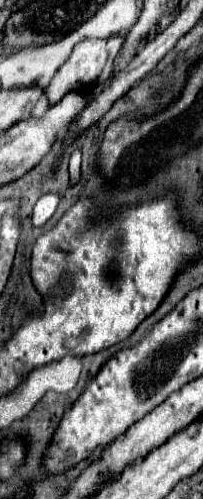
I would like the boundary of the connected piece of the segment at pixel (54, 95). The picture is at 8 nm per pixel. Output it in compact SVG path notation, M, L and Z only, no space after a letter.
M114 34L114 36L108 36L108 38L88 38L88 40L80 42L72 50L70 58L60 66L58 74L52 78L52 82L44 90L46 96L48 96L48 100L50 100L50 104L54 104L56 100L60 100L70 90L76 90L76 86L88 88L90 84L104 84L112 76L114 58L118 56L122 44L124 44L124 38L120 34Z

